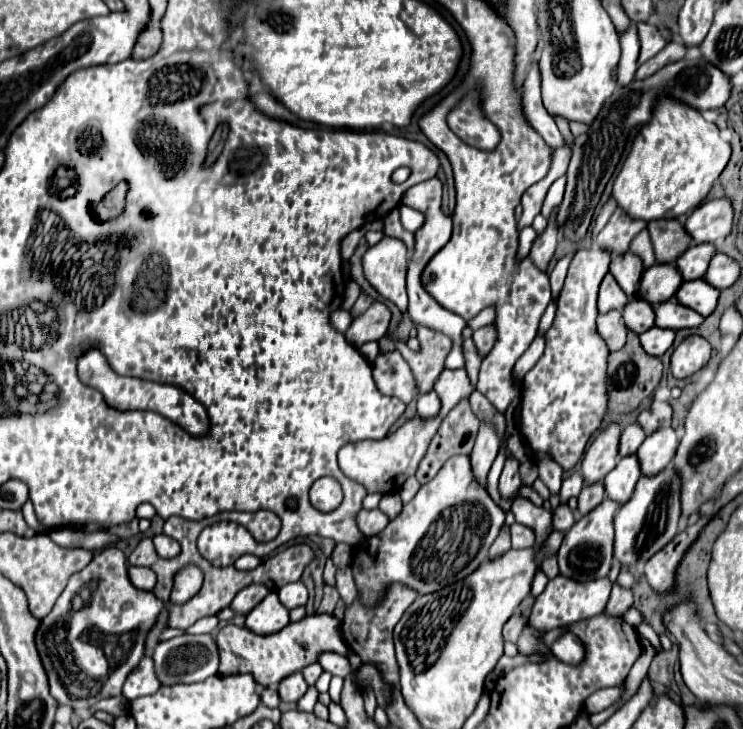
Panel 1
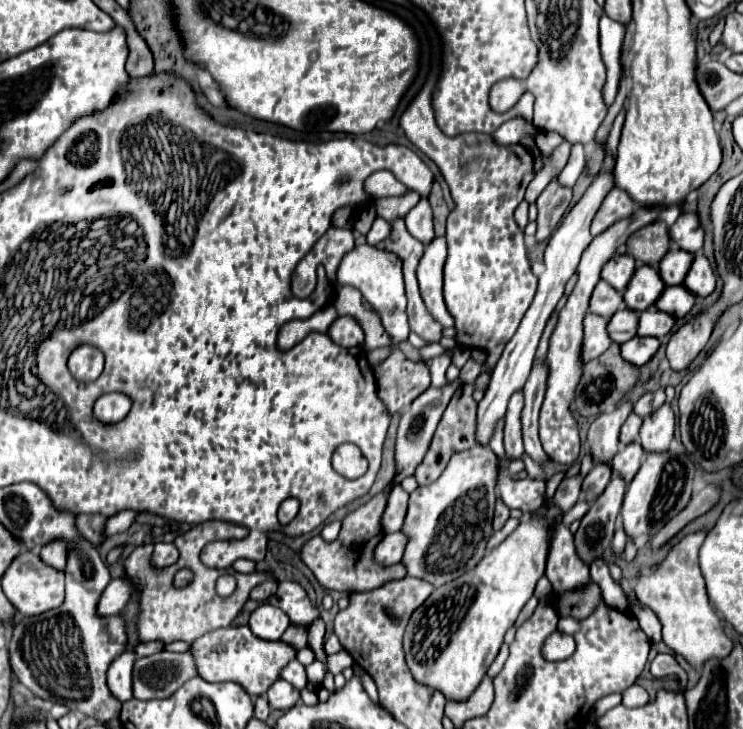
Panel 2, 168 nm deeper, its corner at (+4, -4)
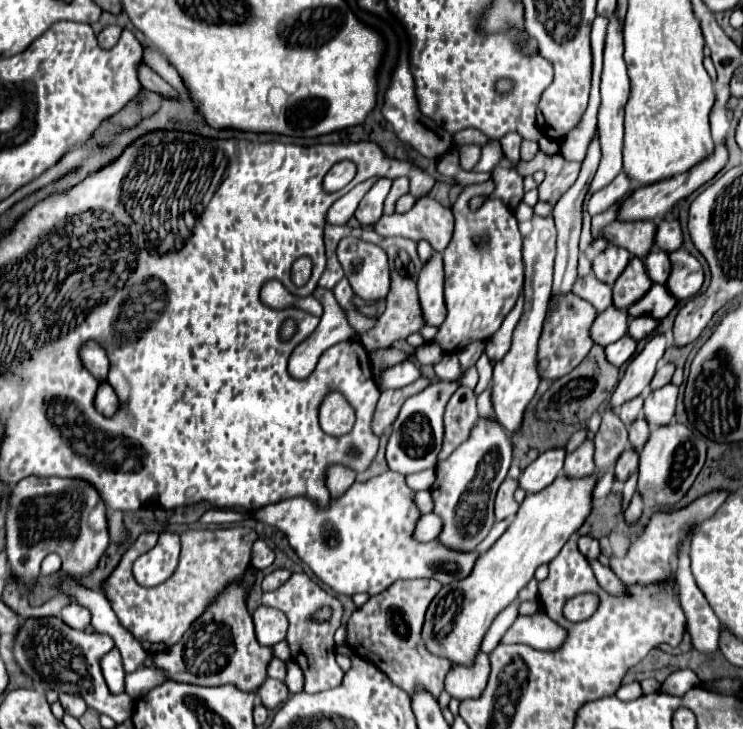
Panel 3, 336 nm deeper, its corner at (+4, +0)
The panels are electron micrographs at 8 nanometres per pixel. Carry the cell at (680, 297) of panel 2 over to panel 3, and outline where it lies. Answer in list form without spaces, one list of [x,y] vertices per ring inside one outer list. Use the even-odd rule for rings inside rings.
[[[653,284],[651,290],[629,308],[629,316],[653,316],[657,320],[665,318],[677,304],[675,296],[669,296],[669,290],[663,284]]]

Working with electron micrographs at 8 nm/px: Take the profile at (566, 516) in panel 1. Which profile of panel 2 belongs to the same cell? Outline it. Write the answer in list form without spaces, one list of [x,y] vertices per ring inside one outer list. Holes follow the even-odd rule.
[[[579,474],[573,476],[573,478],[563,478],[557,492],[555,492],[553,504],[557,504],[563,512],[571,510],[573,504],[577,502],[579,494],[581,494],[581,482],[583,482],[583,478]]]

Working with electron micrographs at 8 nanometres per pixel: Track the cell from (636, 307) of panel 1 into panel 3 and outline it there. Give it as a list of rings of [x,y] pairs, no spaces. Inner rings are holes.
[[[611,306],[595,318],[591,326],[591,336],[597,344],[607,346],[623,338],[627,334],[627,328],[629,328],[629,314],[625,310]]]

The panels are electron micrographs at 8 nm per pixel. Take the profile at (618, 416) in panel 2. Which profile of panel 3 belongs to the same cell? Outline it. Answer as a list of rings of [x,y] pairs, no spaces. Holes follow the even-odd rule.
[[[657,334],[653,336],[645,348],[641,350],[641,354],[637,354],[633,358],[633,362],[629,364],[625,376],[621,378],[617,390],[613,392],[611,400],[609,400],[609,408],[617,410],[621,408],[621,404],[633,400],[635,396],[639,396],[641,392],[647,390],[653,374],[655,374],[655,368],[657,368],[657,362],[663,358],[663,352],[667,348],[667,338]]]

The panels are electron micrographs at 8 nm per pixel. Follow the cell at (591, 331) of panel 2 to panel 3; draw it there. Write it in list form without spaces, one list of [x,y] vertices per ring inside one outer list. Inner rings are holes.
[[[565,294],[557,300],[557,304],[547,314],[549,320],[543,324],[543,334],[539,338],[539,352],[537,352],[537,372],[541,378],[557,380],[565,374],[569,374],[575,366],[581,364],[581,360],[589,354],[591,346],[595,344],[591,338],[589,328],[593,326],[593,320],[597,318],[597,310],[581,300],[579,296]]]

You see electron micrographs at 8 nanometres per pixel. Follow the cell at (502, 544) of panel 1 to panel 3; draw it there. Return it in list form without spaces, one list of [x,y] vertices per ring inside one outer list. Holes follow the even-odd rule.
[[[507,476],[495,498],[495,520],[505,520],[505,518],[515,516],[515,512],[519,508],[519,504],[513,500],[515,490],[517,490],[517,480]]]

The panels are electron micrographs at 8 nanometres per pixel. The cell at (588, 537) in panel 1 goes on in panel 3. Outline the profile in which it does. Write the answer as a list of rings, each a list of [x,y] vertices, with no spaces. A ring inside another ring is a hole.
[[[627,448],[627,450],[619,456],[619,460],[617,460],[617,464],[615,464],[615,480],[617,480],[617,482],[627,480],[627,478],[637,470],[637,464],[639,464],[639,456],[637,456],[631,448]]]

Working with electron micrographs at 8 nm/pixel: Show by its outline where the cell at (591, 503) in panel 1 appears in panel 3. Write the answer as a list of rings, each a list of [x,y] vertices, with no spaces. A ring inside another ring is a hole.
[[[605,410],[603,422],[599,432],[593,438],[595,444],[595,466],[597,472],[607,472],[615,462],[617,456],[621,456],[621,450],[627,448],[627,428],[619,420],[615,410]]]

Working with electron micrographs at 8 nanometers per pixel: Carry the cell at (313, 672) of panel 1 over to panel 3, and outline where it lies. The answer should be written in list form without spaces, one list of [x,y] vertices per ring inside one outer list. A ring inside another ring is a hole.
[[[273,658],[273,660],[271,660],[271,664],[269,664],[269,668],[267,668],[267,674],[269,674],[271,678],[285,680],[285,676],[287,676],[287,666],[285,666],[285,662],[283,662],[283,660]]]

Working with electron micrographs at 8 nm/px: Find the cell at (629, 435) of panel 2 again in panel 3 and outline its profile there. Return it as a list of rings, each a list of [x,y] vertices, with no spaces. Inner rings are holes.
[[[637,396],[635,400],[625,402],[625,404],[619,408],[621,422],[623,422],[625,426],[633,424],[633,420],[637,420],[637,418],[641,416],[641,410],[643,410],[643,396]]]

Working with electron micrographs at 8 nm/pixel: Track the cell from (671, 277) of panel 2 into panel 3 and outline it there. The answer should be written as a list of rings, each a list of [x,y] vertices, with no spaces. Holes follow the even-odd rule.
[[[653,250],[647,254],[645,258],[645,266],[649,272],[649,278],[657,284],[665,284],[665,280],[669,278],[671,272],[671,264],[669,264],[669,254],[661,252],[661,250]]]

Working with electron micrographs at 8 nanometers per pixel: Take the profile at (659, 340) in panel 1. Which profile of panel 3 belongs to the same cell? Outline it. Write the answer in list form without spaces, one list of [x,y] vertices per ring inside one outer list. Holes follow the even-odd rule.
[[[625,334],[625,336],[619,338],[617,342],[609,344],[609,346],[605,348],[605,354],[607,354],[607,360],[609,360],[611,364],[621,366],[623,362],[627,362],[627,360],[633,356],[635,348],[637,348],[637,340],[633,340],[629,334]]]

